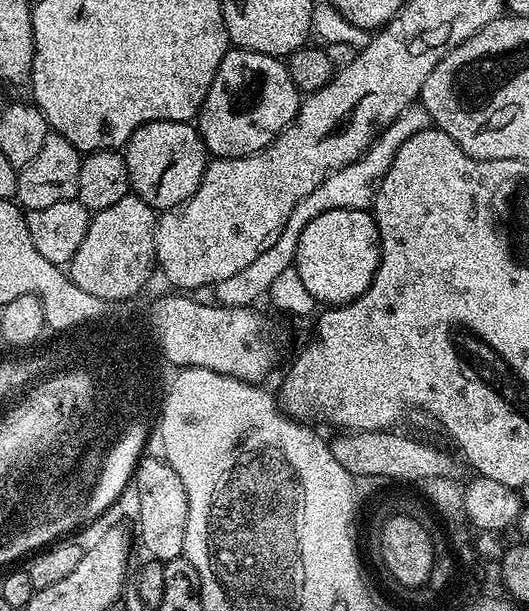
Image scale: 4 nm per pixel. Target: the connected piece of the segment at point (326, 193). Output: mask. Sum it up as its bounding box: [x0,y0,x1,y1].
[215,105,430,307]

